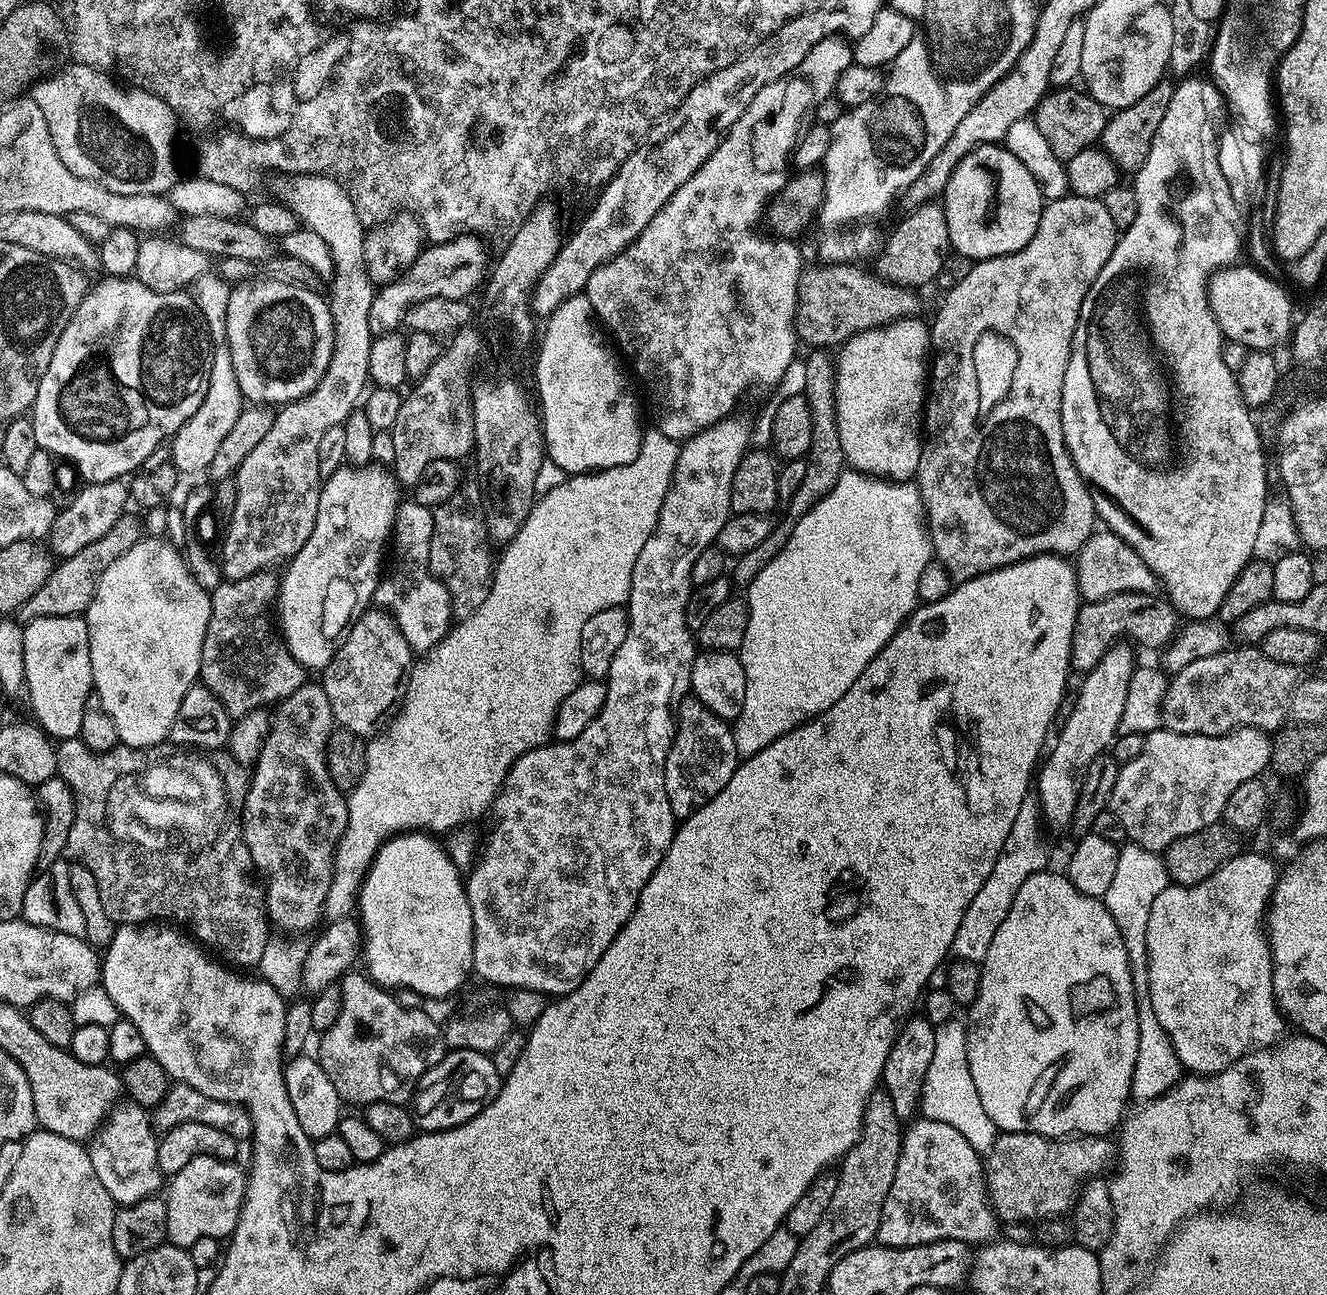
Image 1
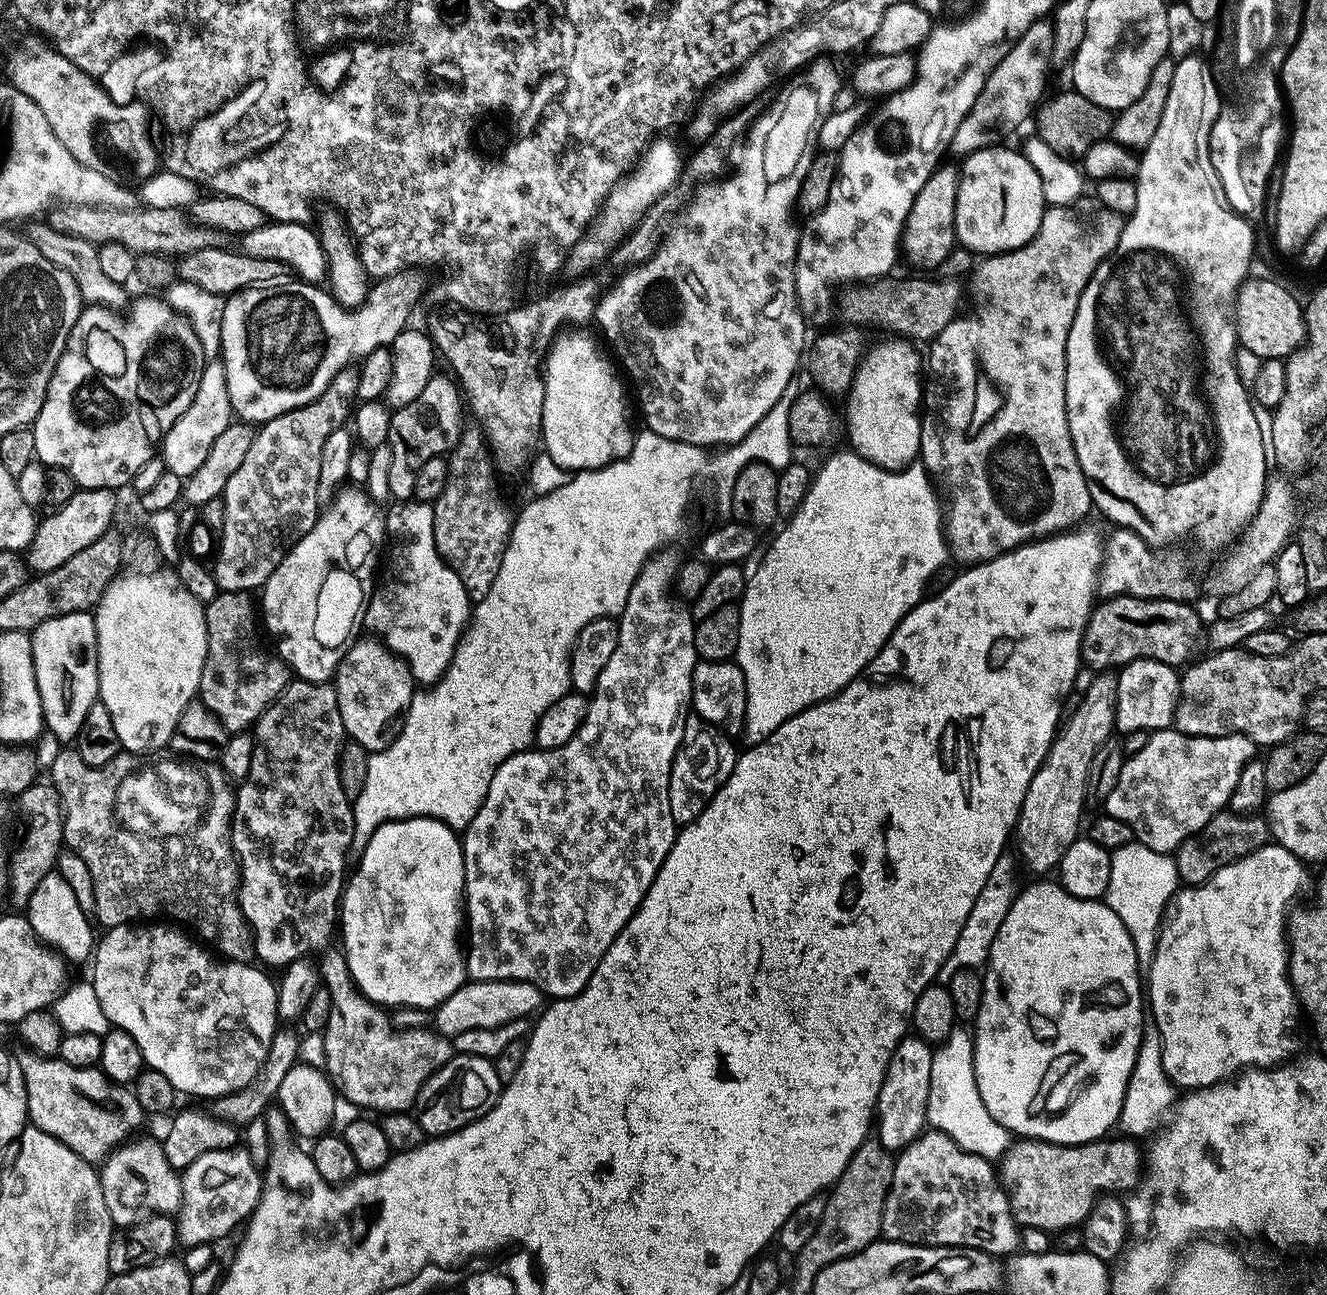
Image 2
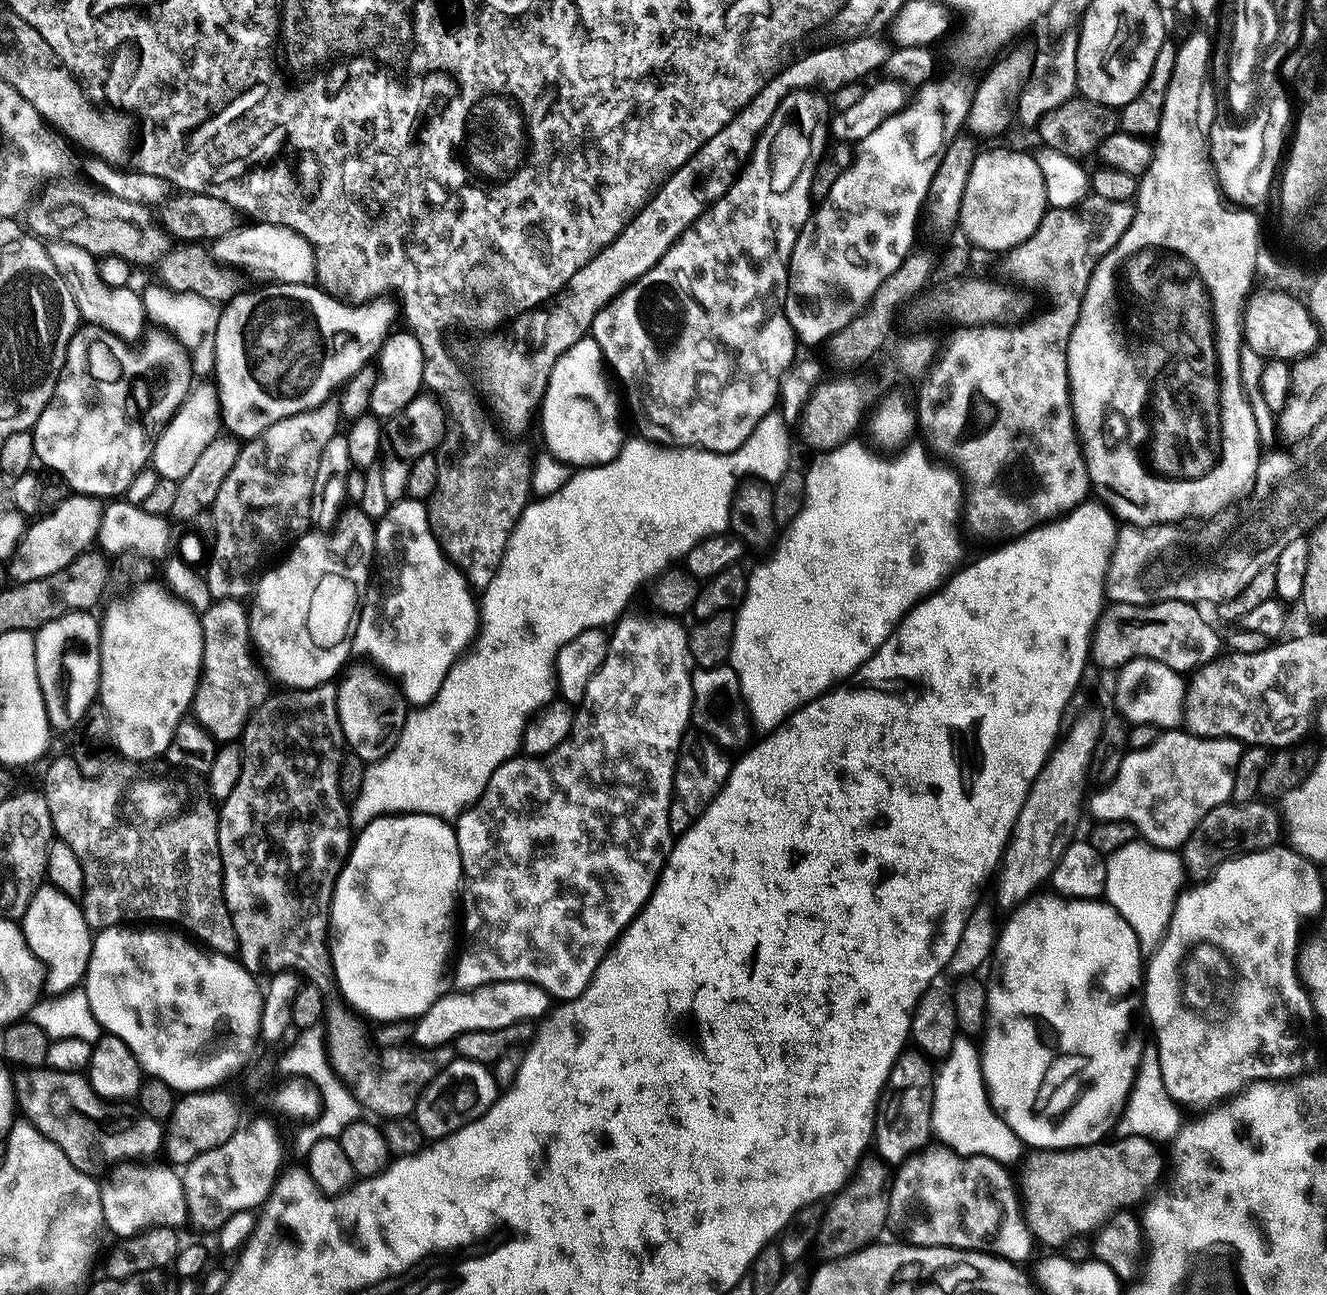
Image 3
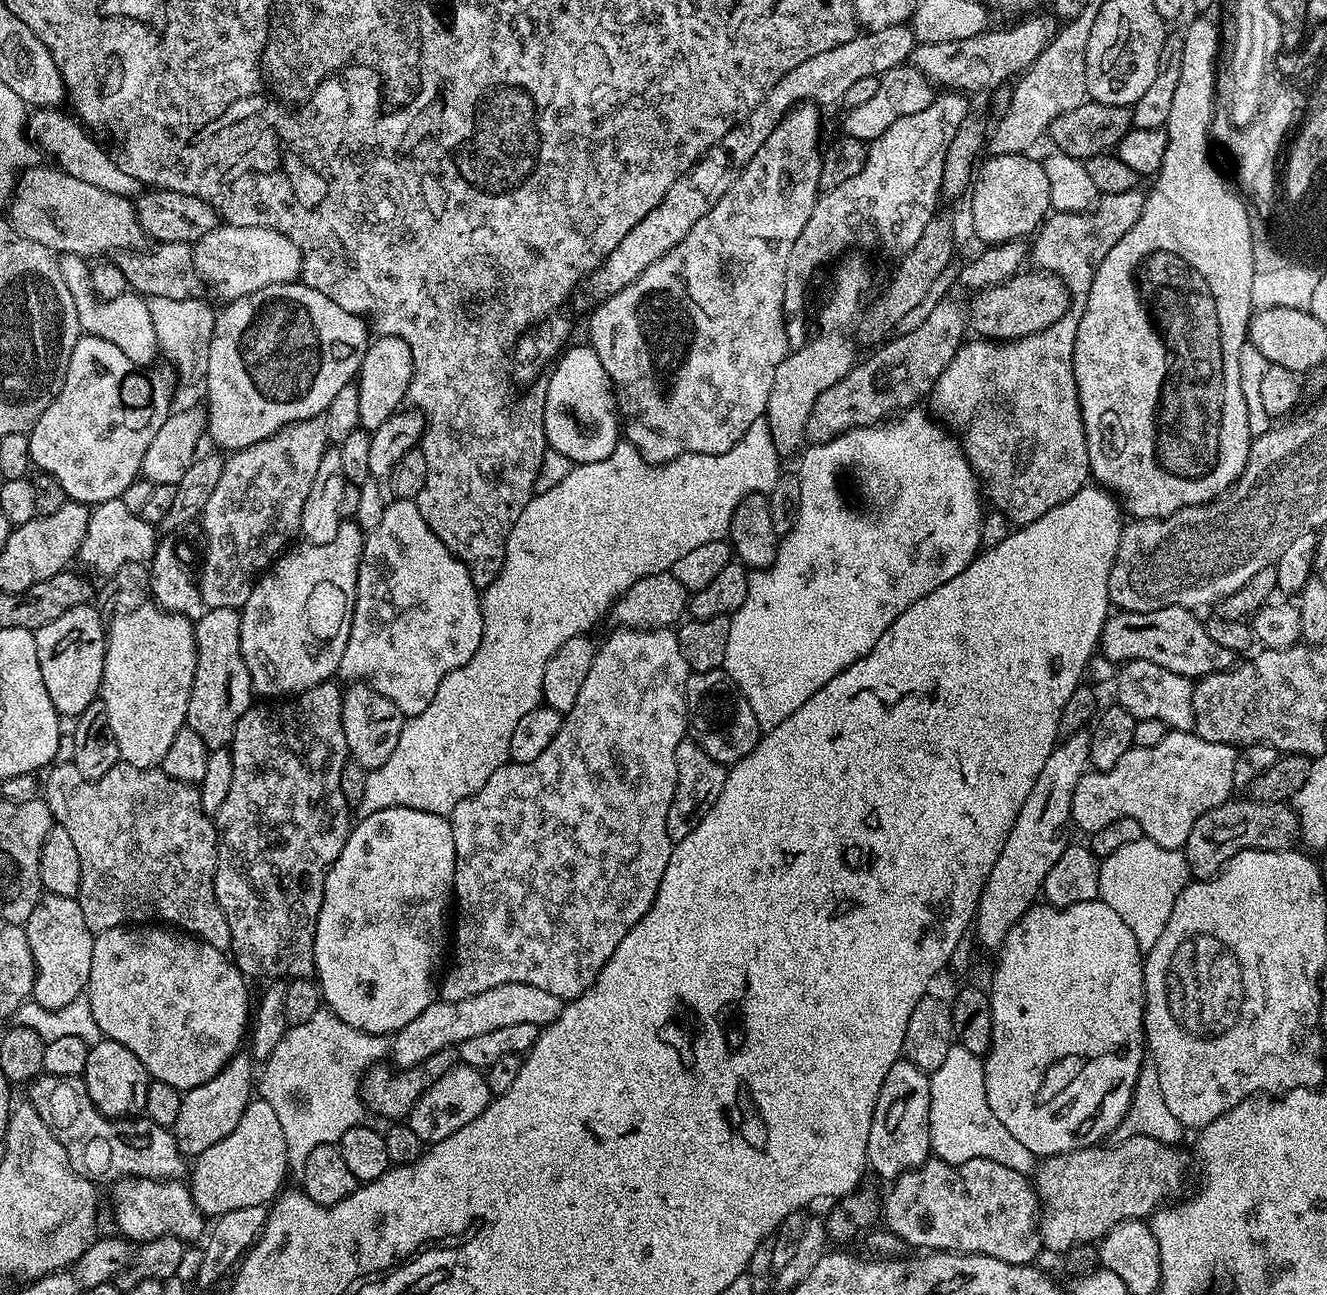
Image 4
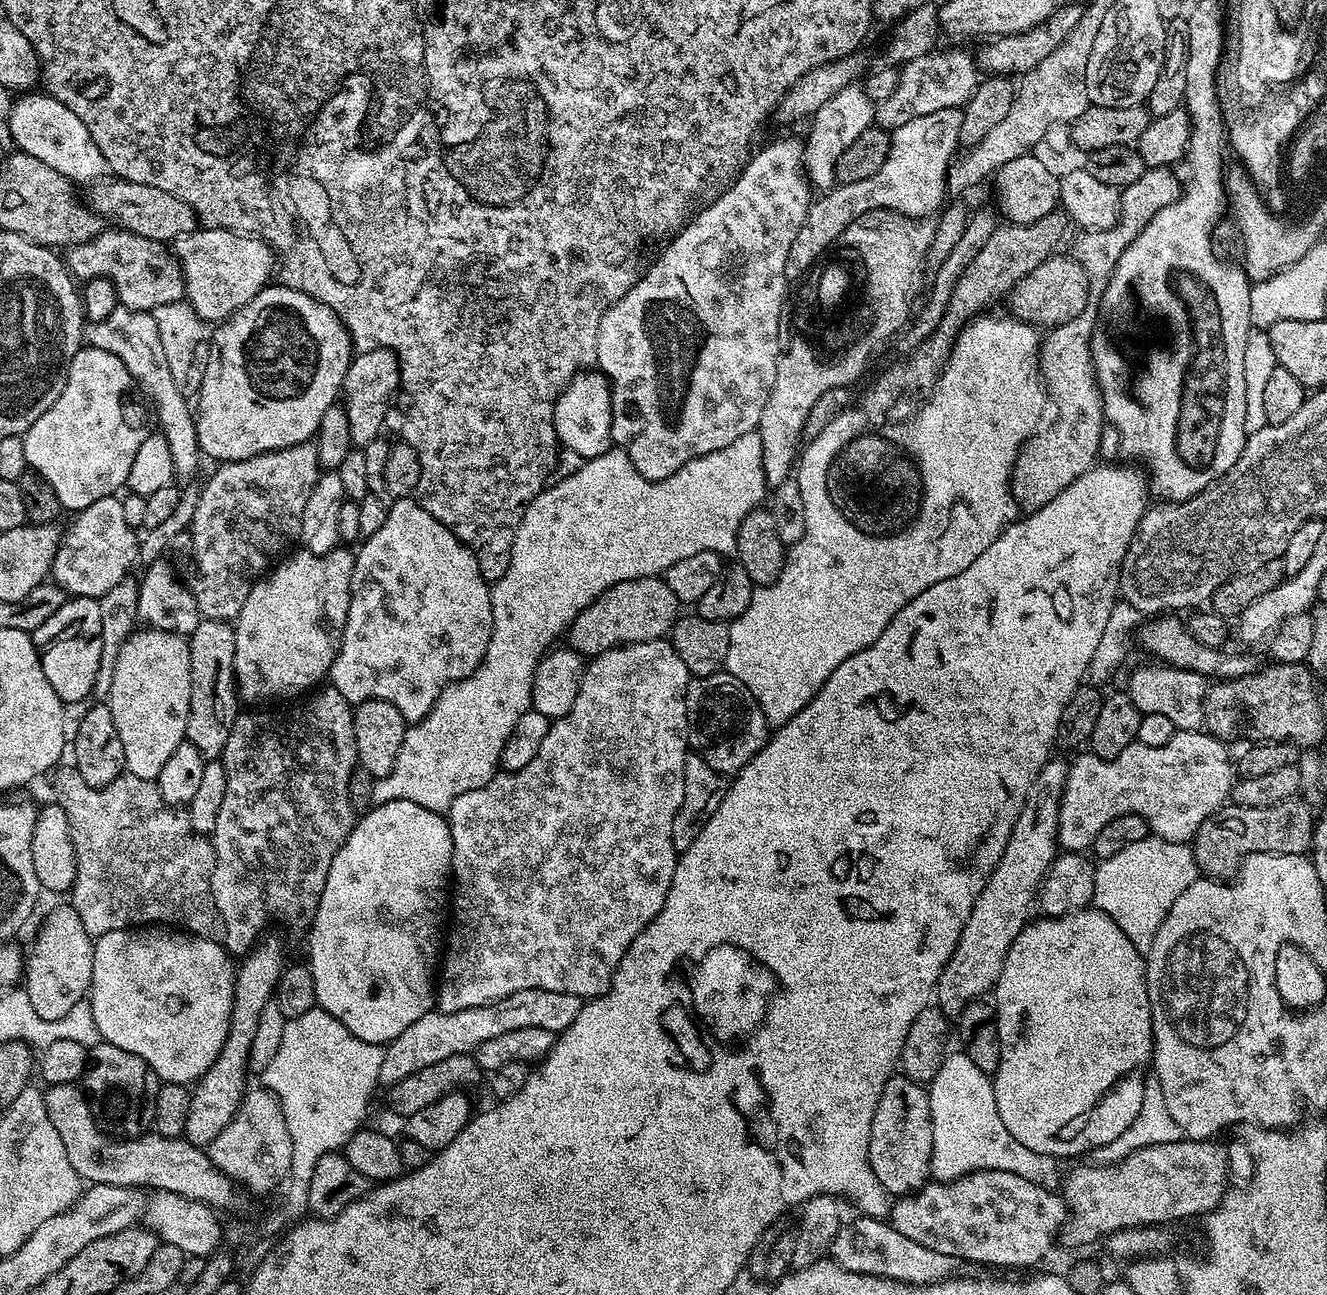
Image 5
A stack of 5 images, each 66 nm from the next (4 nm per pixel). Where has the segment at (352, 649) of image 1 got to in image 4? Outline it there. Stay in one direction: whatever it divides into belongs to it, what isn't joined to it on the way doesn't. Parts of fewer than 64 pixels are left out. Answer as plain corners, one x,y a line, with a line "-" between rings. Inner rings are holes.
352,682
347,687
342,692
342,726
349,757
365,770
380,768
390,758
390,754
394,754
394,746
398,746
398,734
402,734
406,717
398,710
398,706
394,706
394,702
390,702
390,698
370,685

